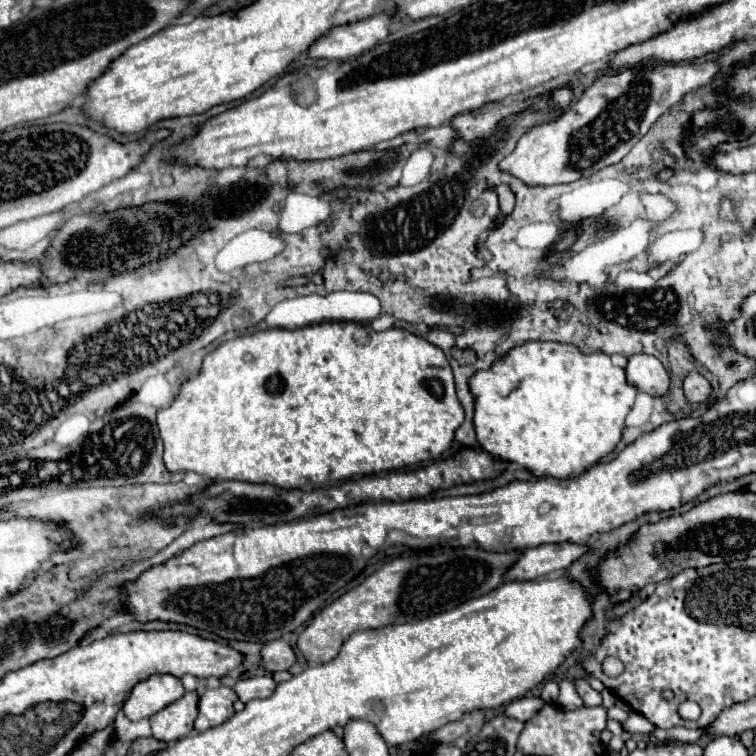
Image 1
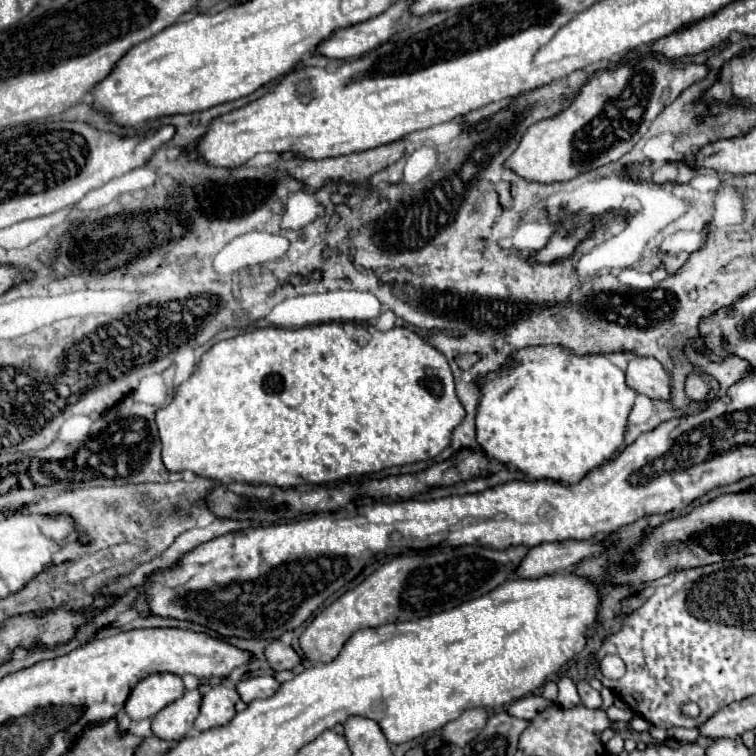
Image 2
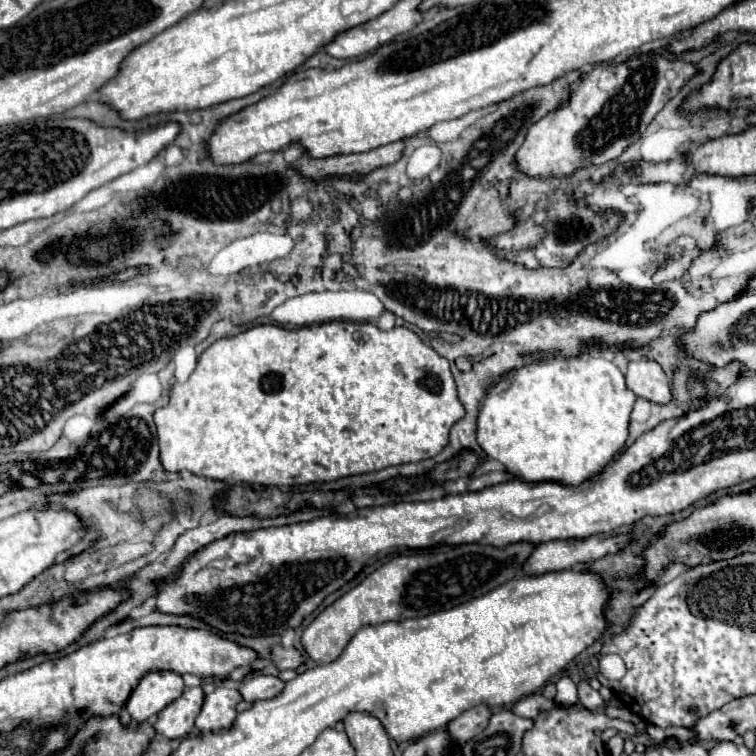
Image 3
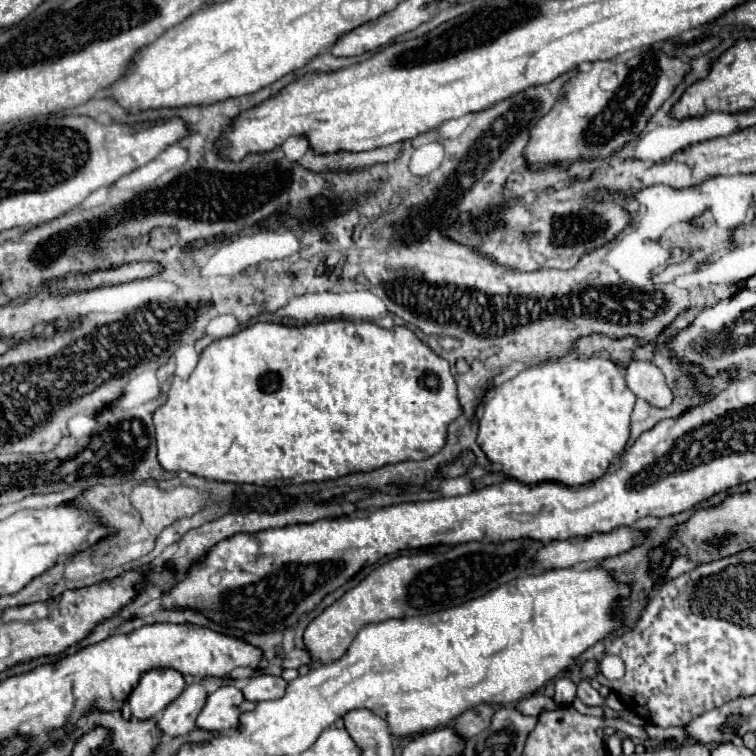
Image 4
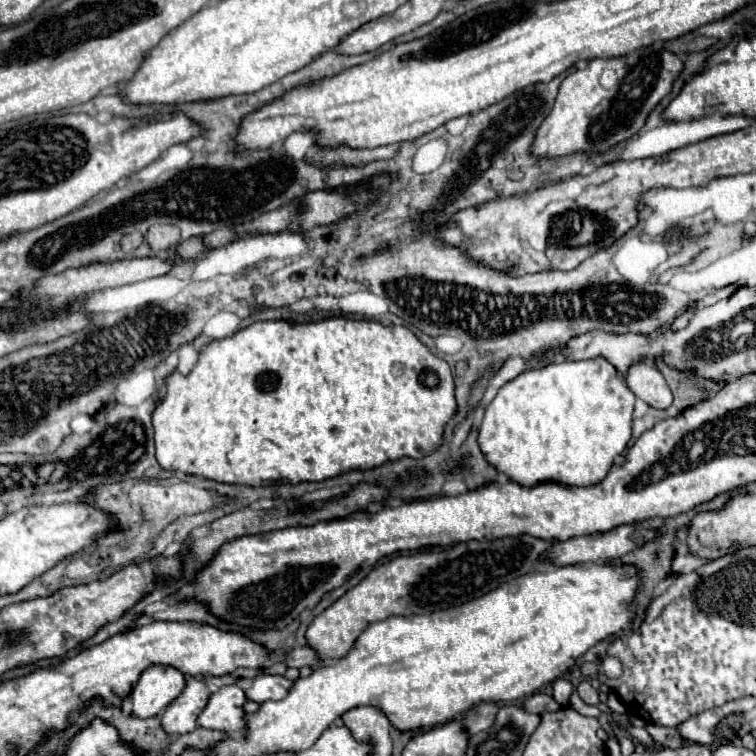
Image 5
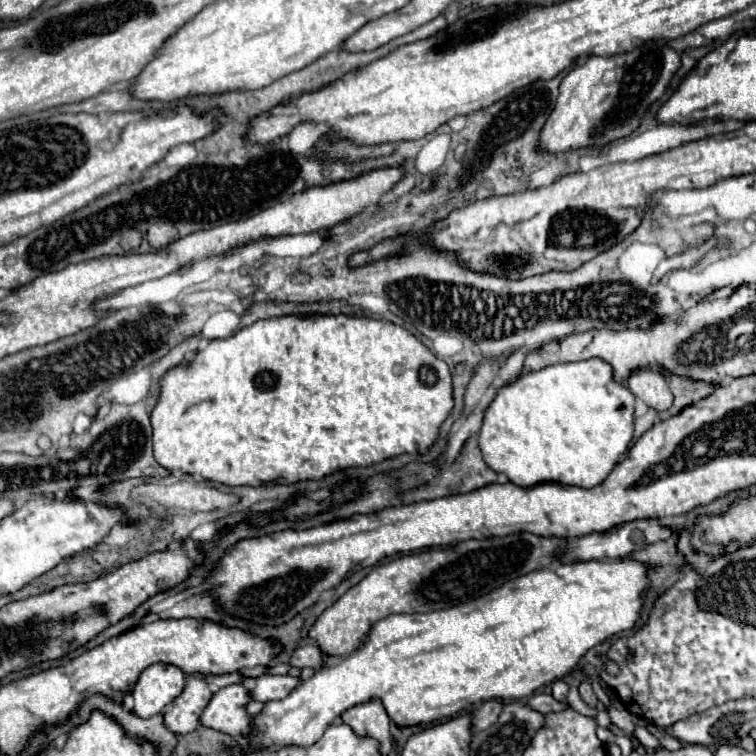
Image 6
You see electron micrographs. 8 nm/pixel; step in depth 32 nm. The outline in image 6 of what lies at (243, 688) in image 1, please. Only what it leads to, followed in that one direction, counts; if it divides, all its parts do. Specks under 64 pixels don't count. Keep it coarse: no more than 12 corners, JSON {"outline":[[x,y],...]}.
{"outline":[[256,678],[250,690],[254,700],[272,702],[288,696],[302,678]]}

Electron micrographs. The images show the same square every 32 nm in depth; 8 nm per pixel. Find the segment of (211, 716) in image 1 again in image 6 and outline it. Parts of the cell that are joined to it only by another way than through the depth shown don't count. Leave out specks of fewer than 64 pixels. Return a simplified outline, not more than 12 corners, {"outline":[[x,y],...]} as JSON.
{"outline":[[242,684],[220,688],[202,726],[228,736],[252,732],[246,712],[250,690]]}

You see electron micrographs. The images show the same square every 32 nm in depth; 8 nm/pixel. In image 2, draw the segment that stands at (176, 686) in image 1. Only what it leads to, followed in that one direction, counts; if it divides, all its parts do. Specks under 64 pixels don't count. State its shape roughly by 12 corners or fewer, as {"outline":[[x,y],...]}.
{"outline":[[162,672],[138,682],[126,700],[132,720],[156,716],[184,694],[180,676]]}

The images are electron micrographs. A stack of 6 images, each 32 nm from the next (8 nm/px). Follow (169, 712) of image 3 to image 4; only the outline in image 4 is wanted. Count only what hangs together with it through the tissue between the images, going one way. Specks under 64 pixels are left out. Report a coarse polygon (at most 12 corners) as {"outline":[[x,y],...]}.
{"outline":[[200,682],[186,690],[158,716],[166,736],[196,728],[208,692]]}

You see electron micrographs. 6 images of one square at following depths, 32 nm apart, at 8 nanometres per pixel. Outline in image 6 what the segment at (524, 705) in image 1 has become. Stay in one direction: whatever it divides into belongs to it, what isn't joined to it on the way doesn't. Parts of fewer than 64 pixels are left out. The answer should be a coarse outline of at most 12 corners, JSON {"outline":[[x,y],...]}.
{"outline":[[536,694],[528,700],[534,710],[562,712],[566,702],[554,700],[550,694]]}

